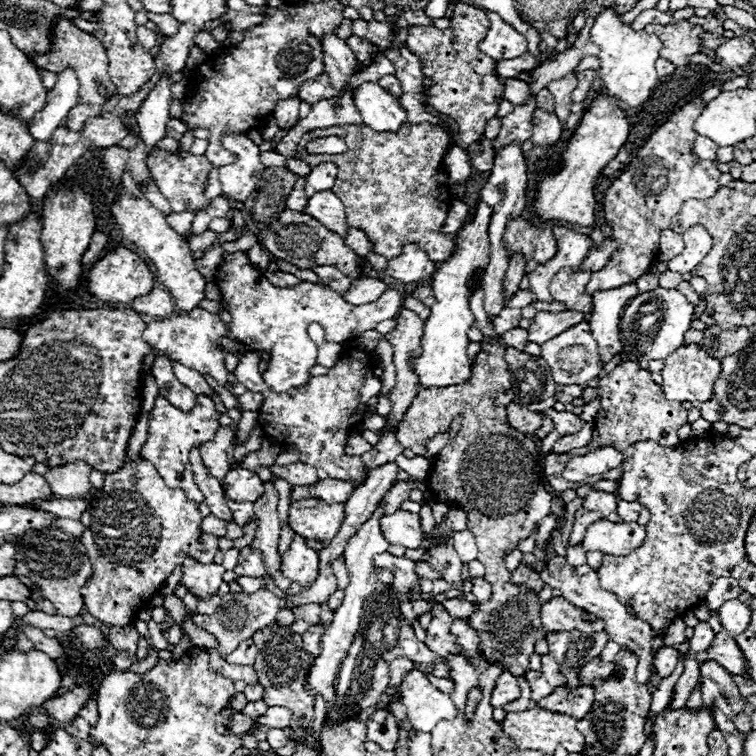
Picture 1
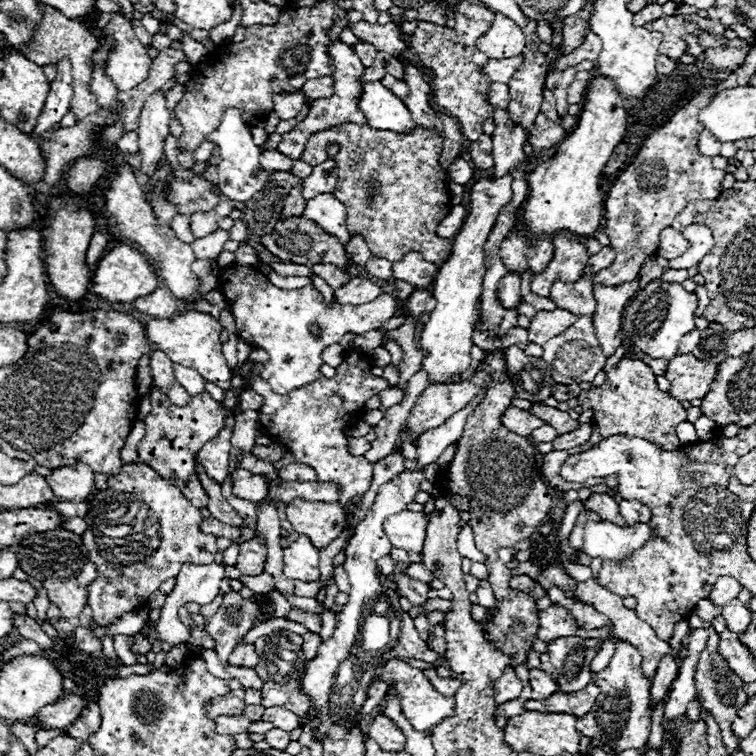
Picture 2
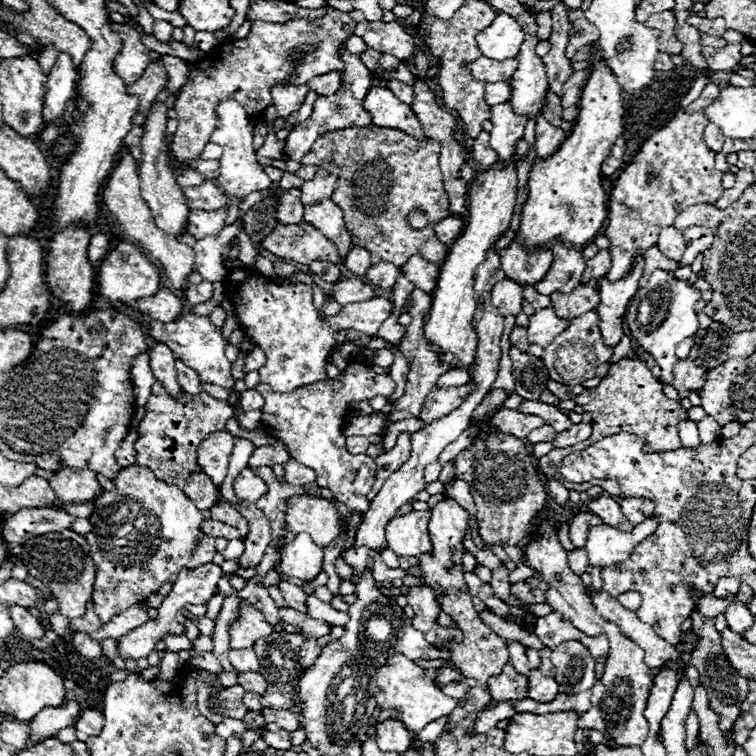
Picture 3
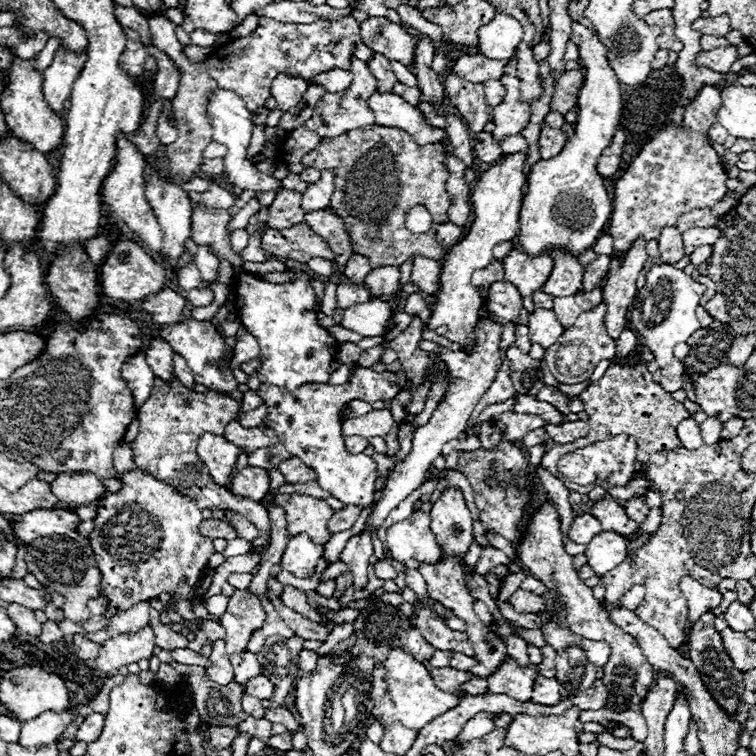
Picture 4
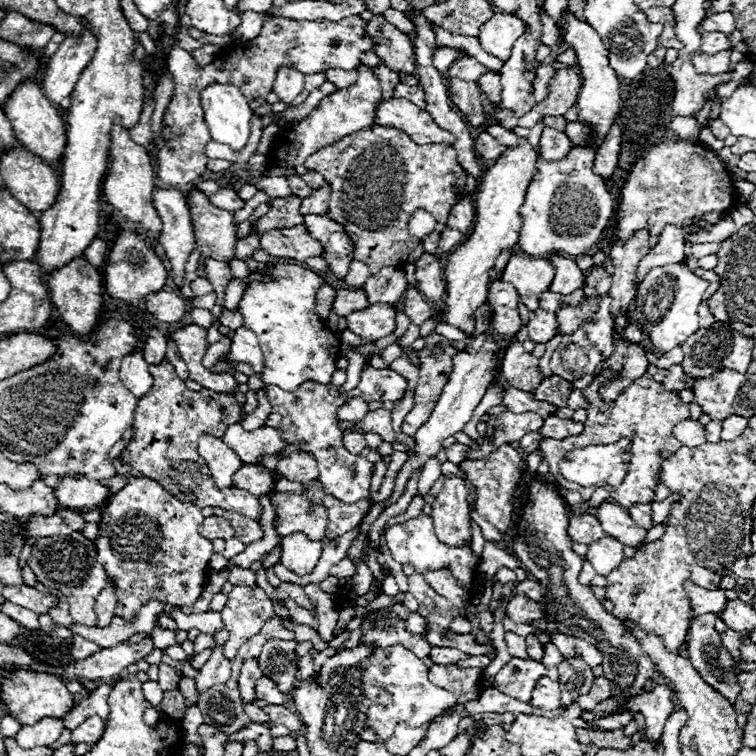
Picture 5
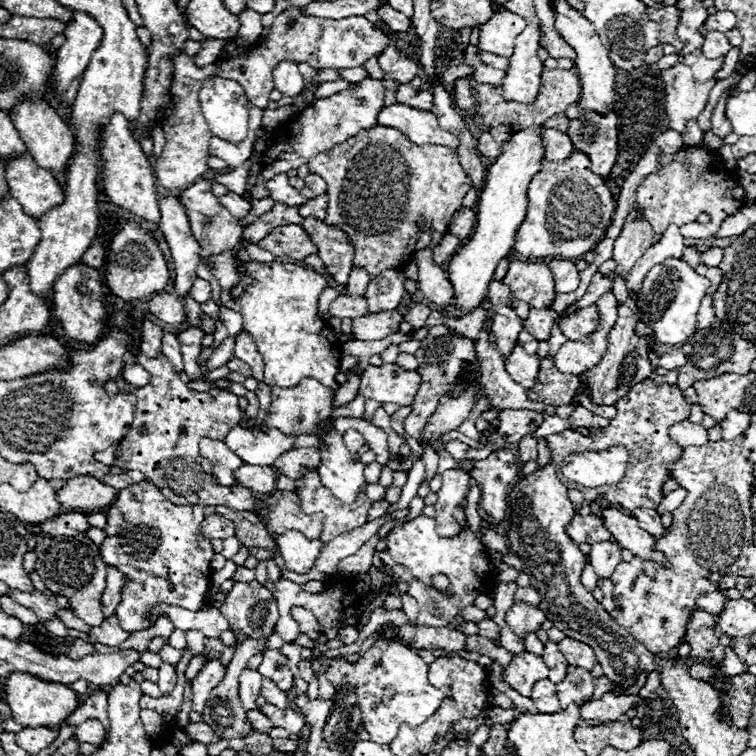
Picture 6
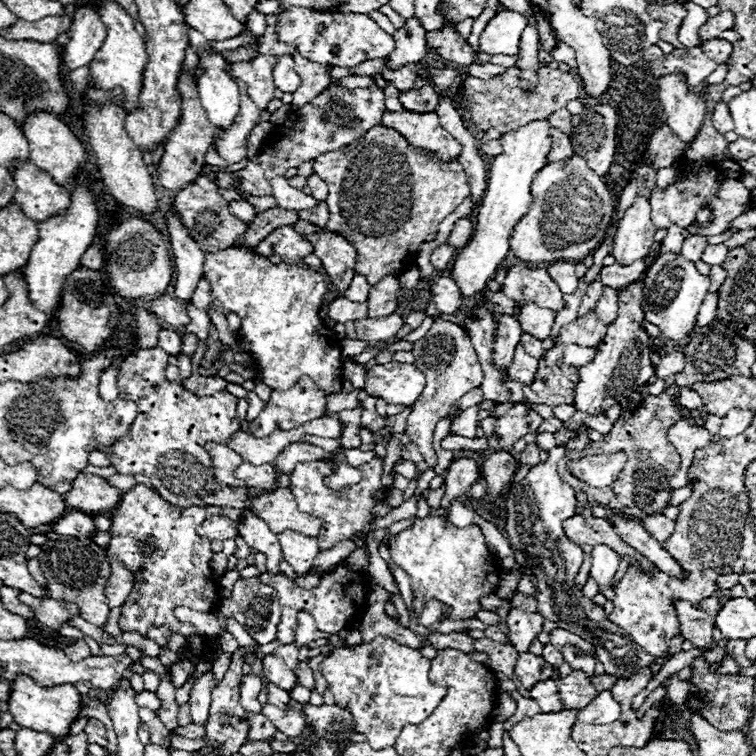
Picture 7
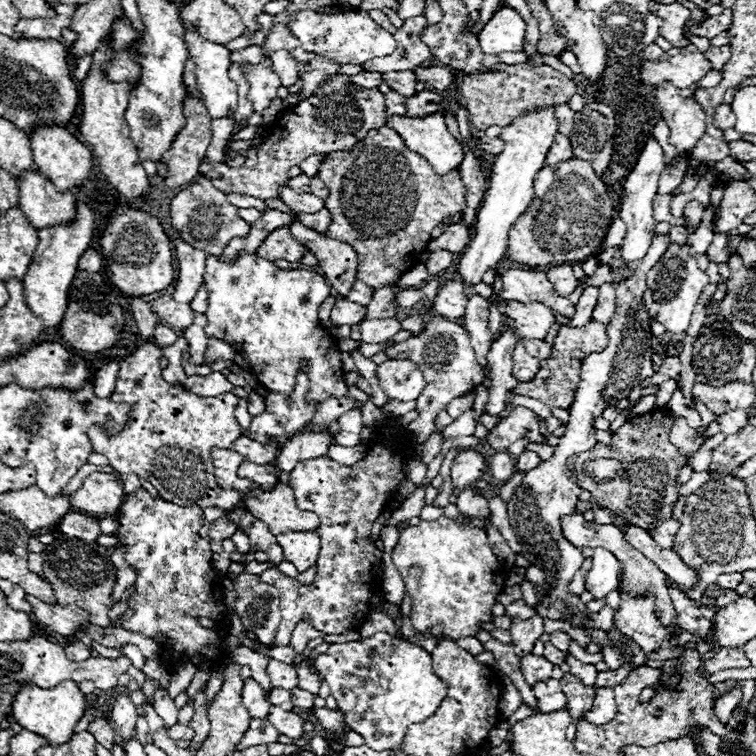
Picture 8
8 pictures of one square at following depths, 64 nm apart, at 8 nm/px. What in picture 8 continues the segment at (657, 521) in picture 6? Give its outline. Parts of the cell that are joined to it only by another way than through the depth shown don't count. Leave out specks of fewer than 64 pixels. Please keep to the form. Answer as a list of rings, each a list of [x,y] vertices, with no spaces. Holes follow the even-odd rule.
[[[670,518],[666,522],[660,522],[654,530],[652,530],[652,538],[658,542],[658,546],[662,548],[672,548],[674,546],[674,536],[680,528],[680,522]]]

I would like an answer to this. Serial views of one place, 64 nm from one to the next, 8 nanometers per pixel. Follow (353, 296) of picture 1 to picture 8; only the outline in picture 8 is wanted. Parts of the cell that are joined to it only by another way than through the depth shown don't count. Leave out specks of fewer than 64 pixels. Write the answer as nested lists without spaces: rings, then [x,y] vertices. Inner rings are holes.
[[[340,298],[334,308],[332,308],[332,314],[330,314],[330,322],[334,326],[342,326],[342,324],[358,324],[362,322],[366,316],[366,308],[364,306],[358,306],[346,298]]]

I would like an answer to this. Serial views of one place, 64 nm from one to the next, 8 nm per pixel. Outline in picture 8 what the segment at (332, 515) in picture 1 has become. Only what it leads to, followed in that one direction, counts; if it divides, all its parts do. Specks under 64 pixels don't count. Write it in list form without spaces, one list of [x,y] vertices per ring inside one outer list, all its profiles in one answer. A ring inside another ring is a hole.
[[[278,484],[274,490],[250,490],[244,498],[244,508],[252,516],[266,522],[274,536],[282,532],[316,530],[320,524],[314,512],[306,512],[296,506],[288,484]]]

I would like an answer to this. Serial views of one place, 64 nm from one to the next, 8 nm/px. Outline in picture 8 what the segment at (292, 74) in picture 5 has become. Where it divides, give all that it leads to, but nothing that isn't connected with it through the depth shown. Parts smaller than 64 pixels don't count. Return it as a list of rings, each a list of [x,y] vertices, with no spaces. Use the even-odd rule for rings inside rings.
[[[278,50],[270,54],[270,60],[272,60],[274,72],[278,72],[278,76],[282,78],[282,86],[292,86],[298,78],[296,60],[292,58],[292,54],[286,50]]]

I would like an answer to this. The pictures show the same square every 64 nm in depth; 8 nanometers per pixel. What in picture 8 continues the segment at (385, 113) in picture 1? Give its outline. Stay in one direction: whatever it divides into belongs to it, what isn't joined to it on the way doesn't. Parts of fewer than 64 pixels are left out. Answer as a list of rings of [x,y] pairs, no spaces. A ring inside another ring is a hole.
[[[432,114],[432,116],[426,116],[426,118],[404,118],[404,116],[394,116],[394,118],[388,118],[386,120],[386,126],[388,128],[394,128],[406,148],[418,152],[422,158],[426,158],[430,162],[430,166],[438,172],[438,174],[450,174],[454,168],[460,168],[462,160],[464,160],[464,148],[462,144],[448,132],[446,124],[444,124],[444,116],[442,114]]]

